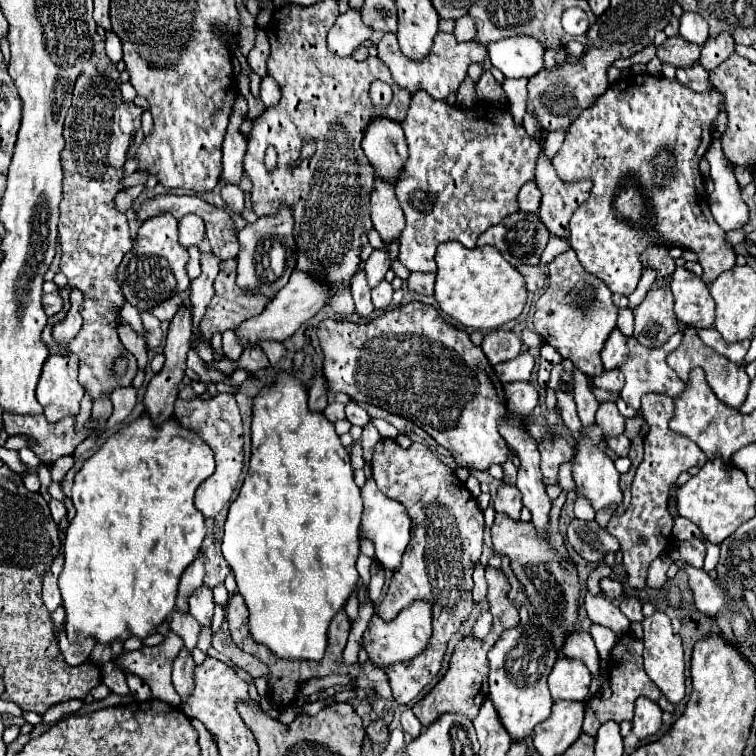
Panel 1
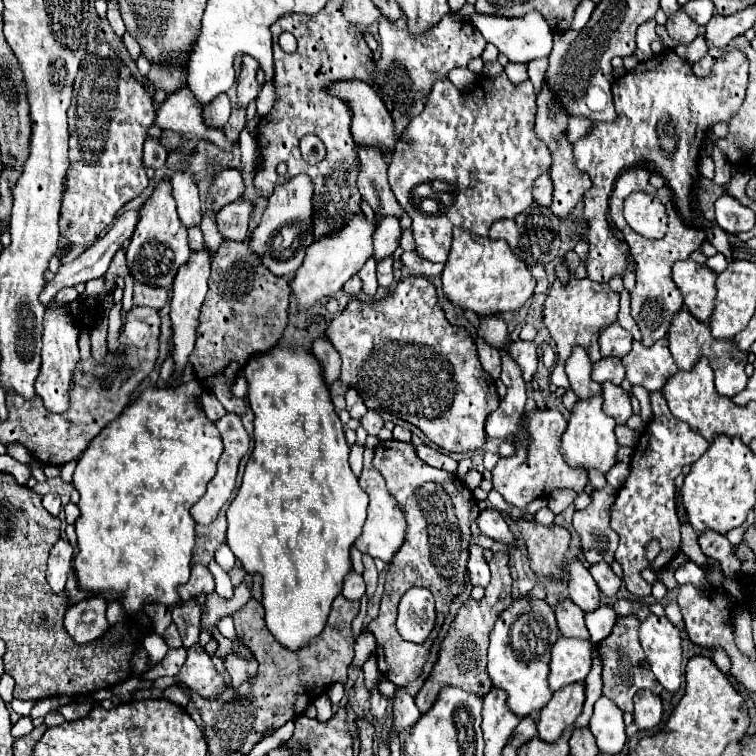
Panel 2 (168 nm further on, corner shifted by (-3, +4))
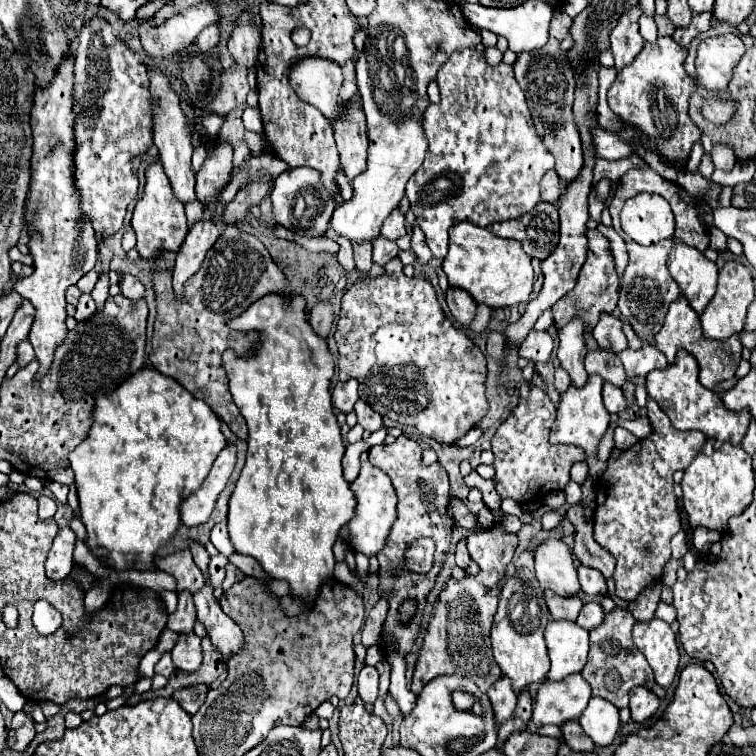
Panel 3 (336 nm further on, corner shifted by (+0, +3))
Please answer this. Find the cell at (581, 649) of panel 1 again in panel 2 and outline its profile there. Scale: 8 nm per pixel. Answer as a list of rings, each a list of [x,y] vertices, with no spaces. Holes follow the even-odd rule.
[[[560,598],[560,604],[556,606],[556,620],[560,634],[564,638],[580,638],[580,640],[590,640],[586,622],[584,622],[584,612],[578,608],[572,600]]]

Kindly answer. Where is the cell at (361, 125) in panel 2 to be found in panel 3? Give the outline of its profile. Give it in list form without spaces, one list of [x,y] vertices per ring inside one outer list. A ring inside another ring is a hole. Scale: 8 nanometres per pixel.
[[[319,57],[301,59],[299,63],[293,63],[289,83],[299,99],[317,107],[327,119],[337,123],[341,115],[341,103],[337,95],[343,85],[341,67],[337,63]]]

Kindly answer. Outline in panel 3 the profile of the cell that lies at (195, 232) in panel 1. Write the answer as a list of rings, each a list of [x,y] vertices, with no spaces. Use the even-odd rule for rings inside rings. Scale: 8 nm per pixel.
[[[149,69],[147,75],[149,75],[151,95],[155,101],[159,101],[159,107],[153,111],[153,123],[155,123],[153,141],[155,141],[155,147],[159,149],[159,159],[163,161],[163,167],[171,181],[175,197],[183,203],[189,203],[195,199],[195,175],[191,173],[191,153],[193,153],[191,129],[187,127],[187,119],[179,107],[179,97],[171,89],[171,83],[167,81],[165,73],[161,73],[159,69]]]

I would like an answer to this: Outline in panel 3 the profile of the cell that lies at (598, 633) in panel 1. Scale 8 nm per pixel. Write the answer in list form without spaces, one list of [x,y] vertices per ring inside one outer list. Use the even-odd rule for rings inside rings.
[[[589,601],[583,605],[583,609],[579,611],[579,617],[577,617],[577,623],[585,629],[593,629],[593,627],[599,627],[599,623],[603,623],[603,609],[597,601]]]

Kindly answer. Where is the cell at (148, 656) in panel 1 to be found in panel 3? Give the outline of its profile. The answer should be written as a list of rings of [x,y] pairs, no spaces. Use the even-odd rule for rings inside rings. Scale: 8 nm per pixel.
[[[199,683],[199,685],[195,685],[195,687],[183,687],[183,689],[175,691],[173,697],[179,701],[179,705],[181,705],[189,715],[195,715],[195,713],[199,711],[199,707],[205,703],[207,691],[209,691],[209,685]]]

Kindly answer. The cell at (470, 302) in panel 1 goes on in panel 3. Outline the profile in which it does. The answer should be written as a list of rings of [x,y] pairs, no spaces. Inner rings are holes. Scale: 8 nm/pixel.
[[[469,221],[451,227],[443,271],[449,285],[469,291],[477,303],[485,303],[491,309],[527,303],[533,287],[531,257],[523,251],[521,243],[515,239],[501,239],[493,235],[489,227],[479,227]]]

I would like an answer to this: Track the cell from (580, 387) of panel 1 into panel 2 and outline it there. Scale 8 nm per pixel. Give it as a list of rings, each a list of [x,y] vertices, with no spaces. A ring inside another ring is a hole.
[[[574,348],[574,352],[566,360],[566,374],[570,380],[570,388],[576,392],[580,400],[598,396],[602,392],[600,384],[590,378],[590,372],[592,372],[592,362],[588,354],[582,348]]]

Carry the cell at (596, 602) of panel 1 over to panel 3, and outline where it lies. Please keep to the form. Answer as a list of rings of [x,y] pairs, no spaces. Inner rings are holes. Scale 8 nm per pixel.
[[[545,539],[535,549],[535,575],[537,575],[537,581],[539,581],[541,589],[551,589],[551,591],[555,591],[557,595],[563,595],[563,597],[581,593],[571,549],[561,539]]]

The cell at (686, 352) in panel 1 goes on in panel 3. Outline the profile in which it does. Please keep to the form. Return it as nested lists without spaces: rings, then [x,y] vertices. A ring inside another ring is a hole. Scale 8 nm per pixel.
[[[679,295],[671,305],[669,311],[665,315],[663,327],[661,331],[655,335],[655,347],[667,357],[669,363],[675,361],[675,353],[677,349],[685,349],[687,353],[691,353],[697,363],[699,363],[699,383],[707,389],[713,389],[717,383],[731,379],[735,375],[735,369],[741,361],[741,343],[739,343],[739,335],[729,337],[727,341],[709,341],[703,337],[701,327],[699,327],[699,319],[697,313],[689,307],[687,299],[683,295]]]

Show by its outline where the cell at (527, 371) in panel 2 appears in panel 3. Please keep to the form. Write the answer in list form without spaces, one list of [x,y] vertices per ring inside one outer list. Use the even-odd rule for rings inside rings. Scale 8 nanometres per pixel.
[[[531,331],[523,345],[519,347],[519,357],[531,359],[531,361],[547,361],[553,349],[553,339],[547,331]]]

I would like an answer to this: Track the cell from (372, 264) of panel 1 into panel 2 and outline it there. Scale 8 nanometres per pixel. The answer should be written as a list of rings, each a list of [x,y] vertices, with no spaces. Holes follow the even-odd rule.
[[[394,216],[382,218],[378,222],[378,230],[374,230],[374,260],[380,262],[382,258],[388,258],[398,248],[400,240],[400,222]]]

